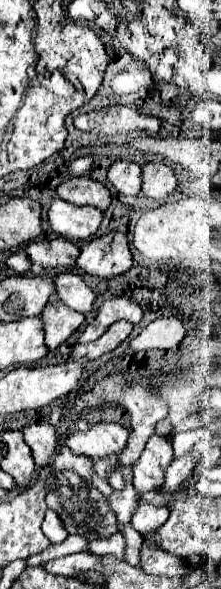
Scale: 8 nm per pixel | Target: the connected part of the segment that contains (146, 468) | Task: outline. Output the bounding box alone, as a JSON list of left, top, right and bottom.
[133,435,173,493]

